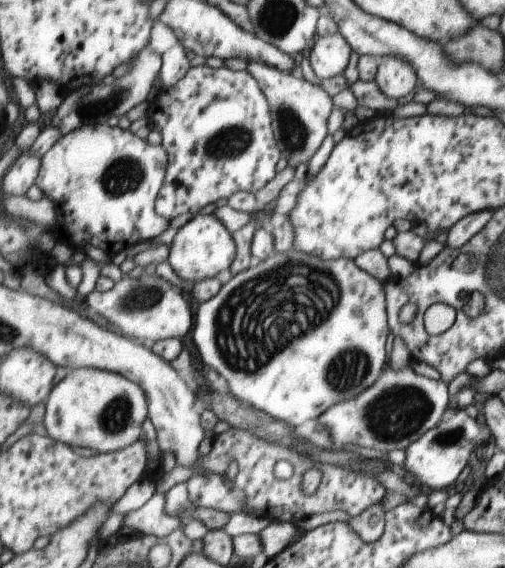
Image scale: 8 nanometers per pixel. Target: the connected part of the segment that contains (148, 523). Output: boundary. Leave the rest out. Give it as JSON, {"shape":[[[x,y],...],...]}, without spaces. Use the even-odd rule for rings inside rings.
{"shape":[[[155,493],[145,506],[125,514],[123,526],[131,527],[145,535],[158,536],[159,540],[165,539],[184,524],[181,518],[168,515],[164,511],[165,507],[165,495]]]}

